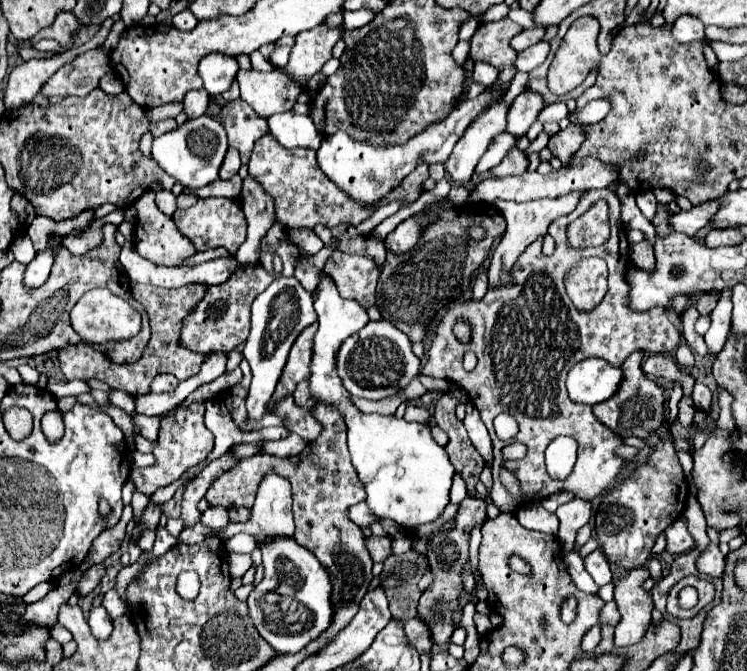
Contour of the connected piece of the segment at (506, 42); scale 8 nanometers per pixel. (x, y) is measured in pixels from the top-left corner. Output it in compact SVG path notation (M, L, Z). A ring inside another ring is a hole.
M501 19L483 23L471 39L471 57L499 69L497 85L509 85L513 75L517 73L517 69L513 69L517 51L511 47L511 39L521 31L521 25L513 23L511 19Z

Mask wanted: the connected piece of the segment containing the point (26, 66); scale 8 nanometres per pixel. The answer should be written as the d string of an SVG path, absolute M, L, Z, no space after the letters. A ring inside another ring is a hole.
M107 19L93 39L74 50L59 54L59 57L55 57L55 59L29 59L29 61L23 61L21 65L17 65L7 79L7 89L3 95L5 109L19 109L21 105L31 103L35 99L35 95L39 93L41 85L57 69L61 69L61 65L67 64L72 56L77 56L101 45L107 31L111 29L111 25L113 25L113 21Z

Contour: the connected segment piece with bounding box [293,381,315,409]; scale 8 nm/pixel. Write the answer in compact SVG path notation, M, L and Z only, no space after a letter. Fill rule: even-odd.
M301 381L299 385L297 385L297 389L295 389L295 393L293 393L293 397L295 397L295 403L297 405L301 405L301 407L313 407L315 405L315 401L309 397L309 389L307 389L307 381Z

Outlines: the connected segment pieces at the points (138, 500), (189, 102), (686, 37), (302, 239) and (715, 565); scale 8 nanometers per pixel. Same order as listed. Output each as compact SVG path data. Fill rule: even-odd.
M135 489L133 491L133 499L131 499L131 507L133 507L133 517L139 521L139 515L141 515L141 511L147 507L147 503L149 503L149 499L139 491L139 489Z
M194 89L189 91L183 100L183 112L188 118L205 115L205 109L209 107L209 95L205 89Z
M681 15L675 21L671 33L673 33L673 37L677 41L689 43L689 41L695 41L695 39L701 39L703 37L703 25L701 25L701 21L697 21L697 19L689 17L689 15Z
M301 227L301 229L287 229L285 233L287 233L287 239L307 255L314 255L325 247L325 243L315 235L313 229Z
M709 545L697 559L697 569L709 577L721 577L723 567L725 567L725 555L719 551L717 545Z

